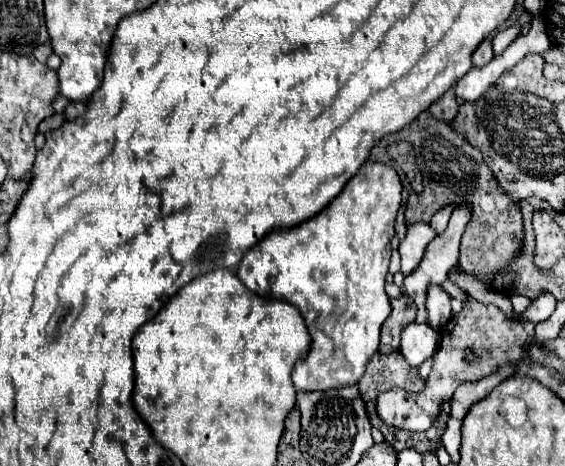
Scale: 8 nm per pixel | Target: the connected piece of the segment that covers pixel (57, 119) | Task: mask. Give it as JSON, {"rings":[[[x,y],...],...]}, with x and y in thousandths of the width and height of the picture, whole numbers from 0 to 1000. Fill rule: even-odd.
{"rings":[[[99,242],[99,247],[92,247],[92,251],[85,251],[85,255],[78,255],[74,264],[71,264],[71,273],[67,273],[67,281],[78,290],[78,285],[88,285],[88,281],[96,281],[96,277],[103,277],[110,264],[117,260],[117,251],[113,251],[113,242]]]}

